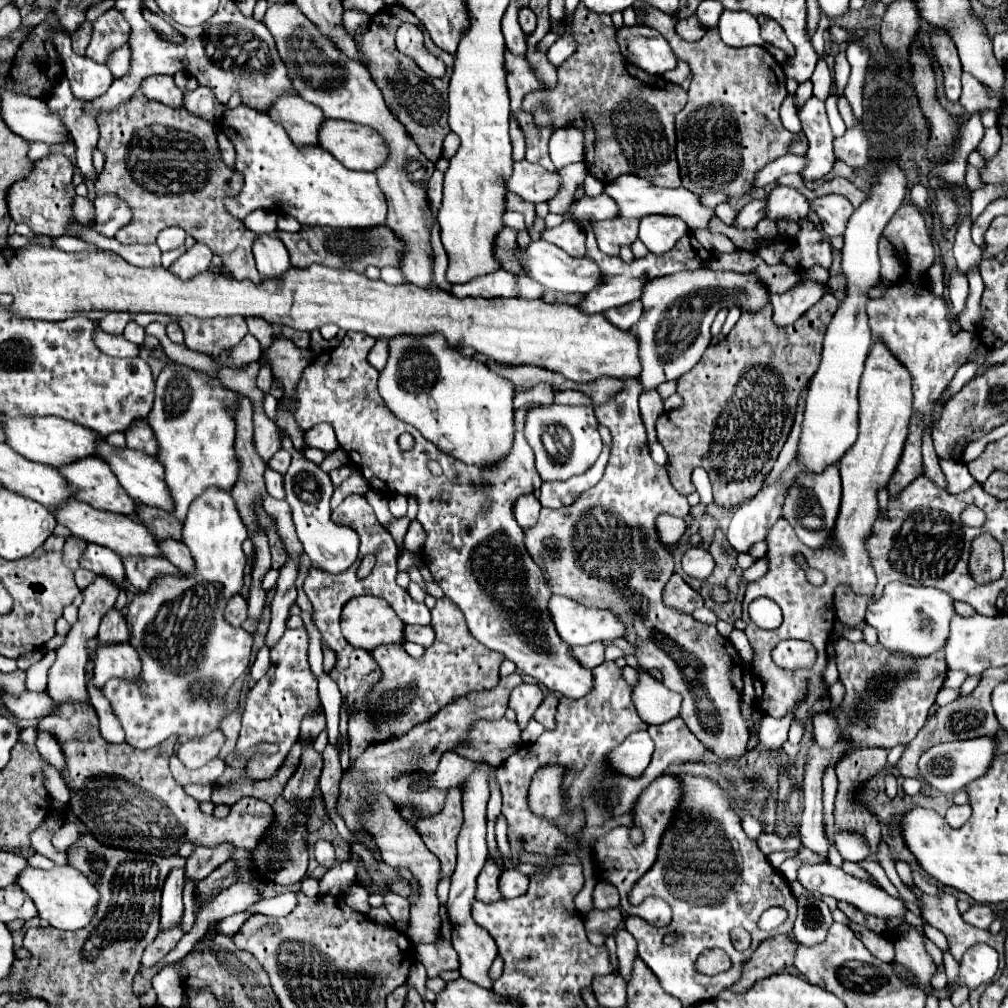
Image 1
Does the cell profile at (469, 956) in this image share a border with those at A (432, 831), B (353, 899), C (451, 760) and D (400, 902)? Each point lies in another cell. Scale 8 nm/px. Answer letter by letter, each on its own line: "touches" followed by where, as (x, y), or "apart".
A: touches (459, 833)
B: apart
C: touches (469, 774)
D: apart

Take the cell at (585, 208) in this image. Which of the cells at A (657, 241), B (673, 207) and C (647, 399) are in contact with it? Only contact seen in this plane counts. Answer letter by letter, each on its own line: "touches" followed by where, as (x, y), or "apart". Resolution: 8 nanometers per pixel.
A: apart
B: touches (613, 201)
C: apart

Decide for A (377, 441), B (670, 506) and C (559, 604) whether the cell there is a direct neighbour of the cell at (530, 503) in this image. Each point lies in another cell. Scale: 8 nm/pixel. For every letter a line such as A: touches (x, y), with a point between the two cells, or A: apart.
A: touches (512, 509)
B: touches (536, 521)
C: apart

